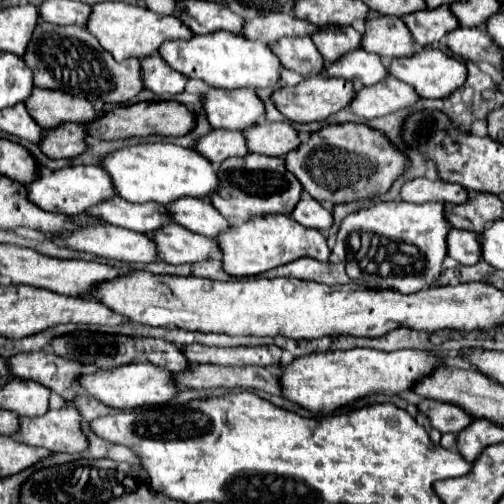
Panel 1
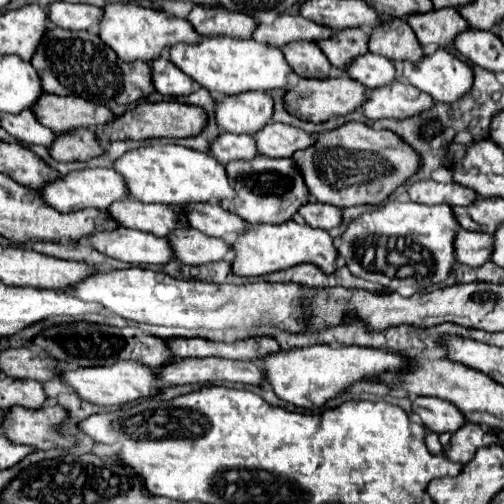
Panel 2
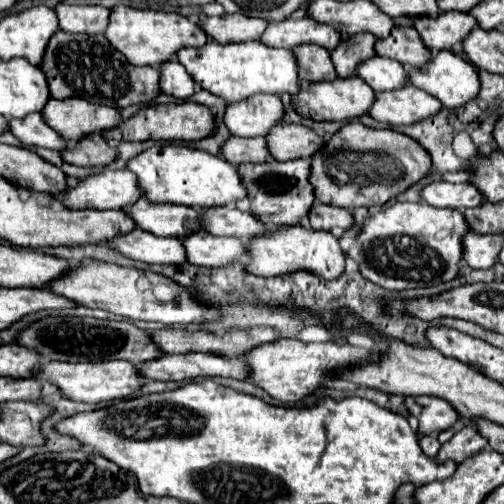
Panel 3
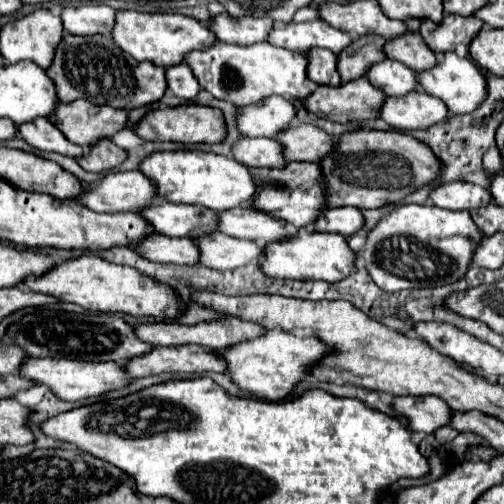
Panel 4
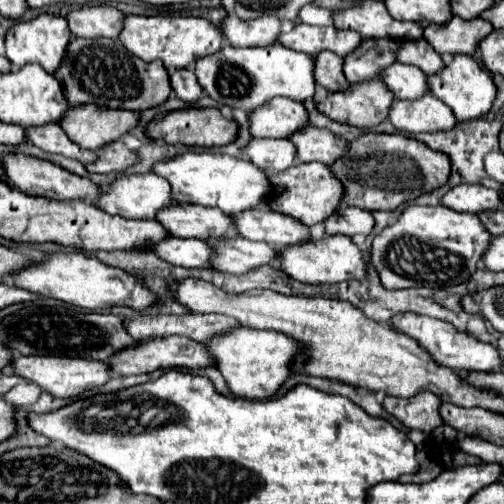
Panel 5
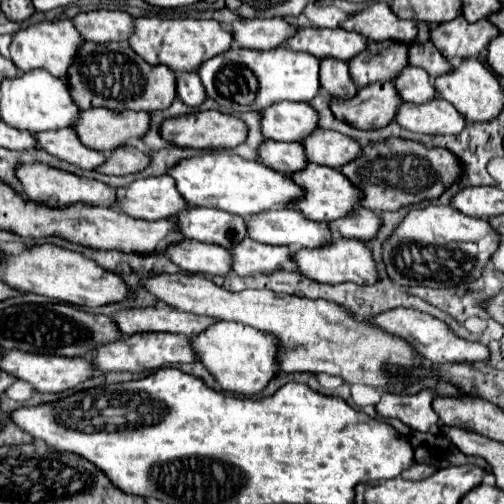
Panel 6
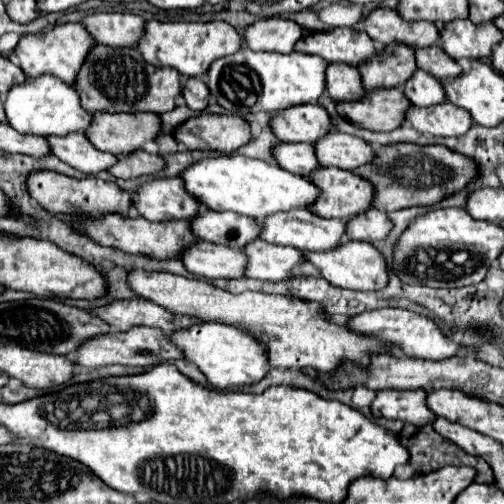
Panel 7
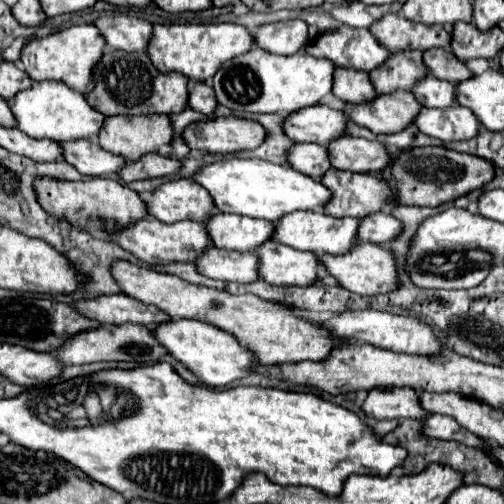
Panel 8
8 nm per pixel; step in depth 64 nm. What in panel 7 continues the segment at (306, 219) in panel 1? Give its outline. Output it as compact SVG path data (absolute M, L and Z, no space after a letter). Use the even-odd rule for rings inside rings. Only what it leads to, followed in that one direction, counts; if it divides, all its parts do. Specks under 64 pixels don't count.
M370 208L368 212L354 216L348 224L346 236L350 240L362 240L362 242L380 242L388 232L392 230L392 220L388 220L384 210Z

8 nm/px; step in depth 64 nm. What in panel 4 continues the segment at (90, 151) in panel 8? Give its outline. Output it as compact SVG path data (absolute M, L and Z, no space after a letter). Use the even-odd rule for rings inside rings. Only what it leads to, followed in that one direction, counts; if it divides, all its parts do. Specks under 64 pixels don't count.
M38 118L34 122L18 126L18 134L20 134L20 138L24 138L30 146L34 146L38 150L58 152L58 154L72 156L72 158L82 156L82 148L68 142L66 136L48 118Z

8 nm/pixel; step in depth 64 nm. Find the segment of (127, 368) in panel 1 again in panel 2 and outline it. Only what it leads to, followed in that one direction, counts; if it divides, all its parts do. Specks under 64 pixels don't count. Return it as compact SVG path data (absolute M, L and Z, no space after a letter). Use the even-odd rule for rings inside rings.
M120 360L112 366L90 366L90 368L76 368L76 370L60 370L58 378L60 378L60 382L68 384L82 400L92 402L92 404L100 404L100 406L130 404L134 400L154 396L160 390L160 384L156 382L152 368L138 364L138 362L126 362L126 360Z

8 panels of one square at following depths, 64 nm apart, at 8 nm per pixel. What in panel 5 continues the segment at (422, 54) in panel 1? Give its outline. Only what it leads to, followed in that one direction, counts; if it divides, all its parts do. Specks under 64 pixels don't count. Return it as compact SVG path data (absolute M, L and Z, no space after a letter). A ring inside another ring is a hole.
M454 56L452 64L434 76L428 76L428 86L436 98L454 110L458 120L476 120L486 116L488 108L492 108L492 100L496 100L496 84L492 74L484 70L472 56Z

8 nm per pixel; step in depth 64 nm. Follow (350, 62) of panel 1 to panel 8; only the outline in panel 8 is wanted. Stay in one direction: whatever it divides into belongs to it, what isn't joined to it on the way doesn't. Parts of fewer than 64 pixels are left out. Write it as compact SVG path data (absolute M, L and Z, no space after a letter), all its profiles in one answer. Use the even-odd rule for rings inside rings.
M426 76L412 90L418 102L424 102L426 108L452 108L456 106L456 84Z

